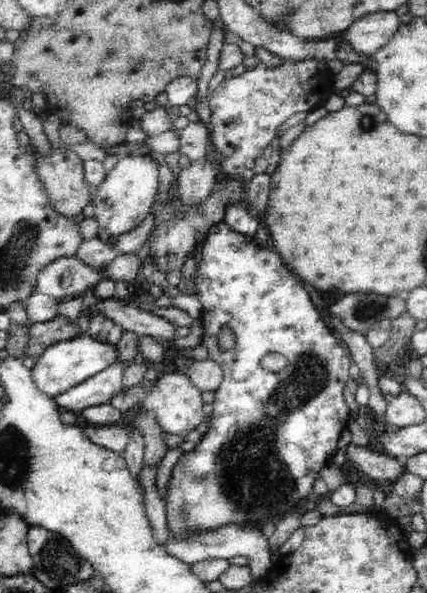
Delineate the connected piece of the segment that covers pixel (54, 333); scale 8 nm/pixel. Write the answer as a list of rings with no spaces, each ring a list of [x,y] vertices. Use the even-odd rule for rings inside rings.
[[[56,315],[46,322],[29,325],[28,343],[25,344],[24,357],[31,356],[36,360],[46,348],[57,342],[80,335],[78,323],[72,323],[63,315]]]

